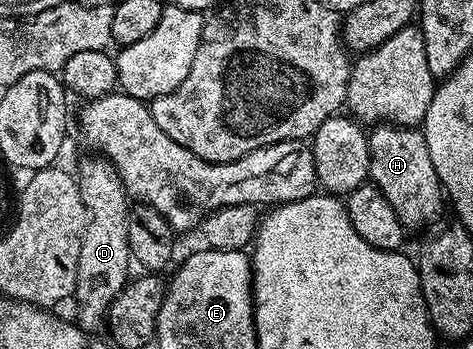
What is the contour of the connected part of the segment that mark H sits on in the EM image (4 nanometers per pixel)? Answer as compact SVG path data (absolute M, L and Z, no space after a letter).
M380 123L370 130L371 171L370 184L376 185L389 199L389 207L397 211L404 227L423 225L435 221L445 206L443 187L437 179L433 159L429 159L429 147L418 128L406 125Z

